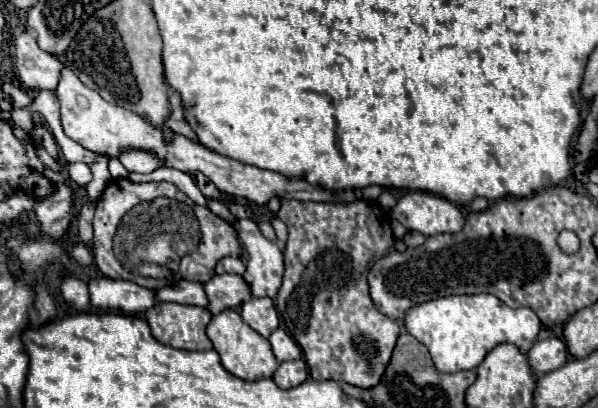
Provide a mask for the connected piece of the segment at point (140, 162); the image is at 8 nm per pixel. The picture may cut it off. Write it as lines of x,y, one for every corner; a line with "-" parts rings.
126,150
120,156
120,162
128,172
144,172
144,174
162,166
162,162
156,158
156,154
150,154
146,150

